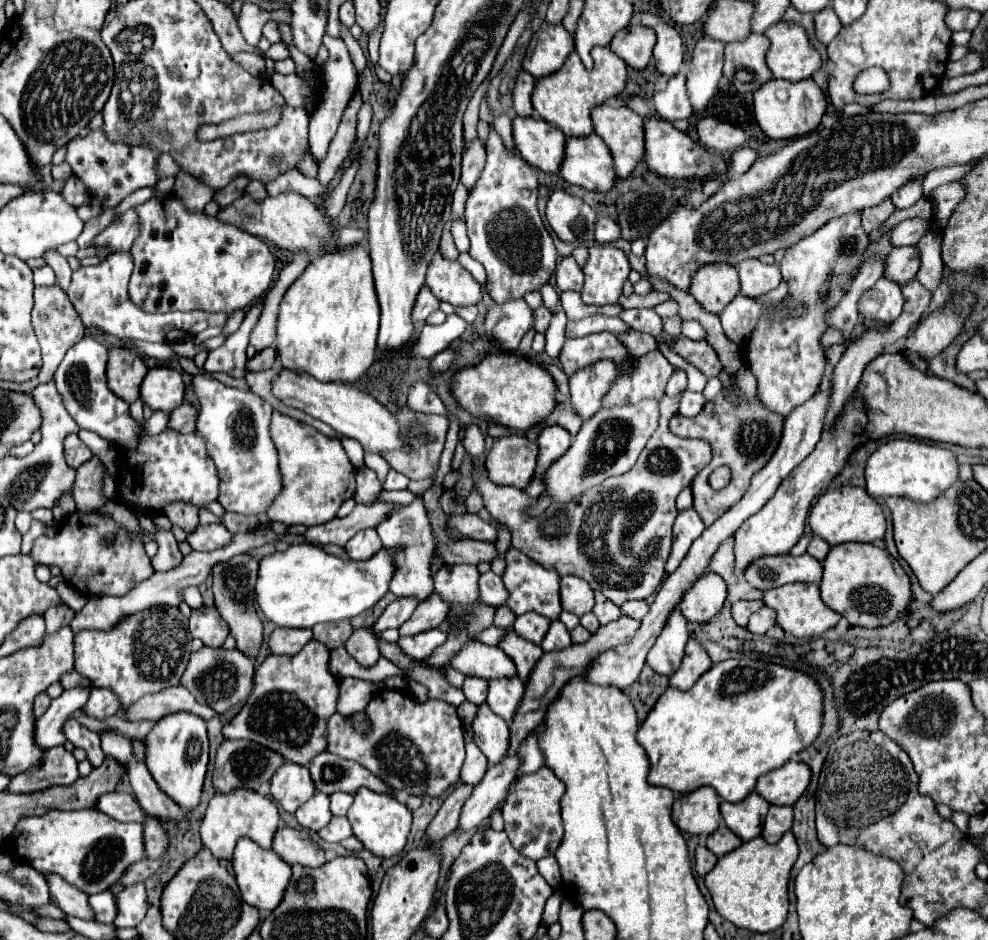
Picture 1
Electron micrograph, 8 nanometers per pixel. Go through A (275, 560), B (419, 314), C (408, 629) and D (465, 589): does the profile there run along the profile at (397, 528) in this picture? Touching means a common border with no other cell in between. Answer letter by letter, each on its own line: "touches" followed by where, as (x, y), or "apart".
A: touches (395, 570)
B: apart
C: touches (427, 598)
D: touches (433, 583)

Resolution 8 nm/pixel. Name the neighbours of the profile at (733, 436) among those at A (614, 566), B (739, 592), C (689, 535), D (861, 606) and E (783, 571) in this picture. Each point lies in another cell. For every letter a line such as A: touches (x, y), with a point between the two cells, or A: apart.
A: touches (691, 438)
B: apart
C: touches (699, 516)
D: apart
E: apart

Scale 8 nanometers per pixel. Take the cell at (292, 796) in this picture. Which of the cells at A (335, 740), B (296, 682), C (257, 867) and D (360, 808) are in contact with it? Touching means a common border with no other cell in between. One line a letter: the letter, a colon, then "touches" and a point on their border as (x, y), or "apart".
A: apart
B: touches (298, 763)
C: apart
D: apart

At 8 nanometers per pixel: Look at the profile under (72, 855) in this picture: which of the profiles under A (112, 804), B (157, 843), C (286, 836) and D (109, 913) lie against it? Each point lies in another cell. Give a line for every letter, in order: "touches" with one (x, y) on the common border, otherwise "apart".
A: touches (116, 819)
B: touches (142, 840)
C: apart
D: touches (99, 892)

